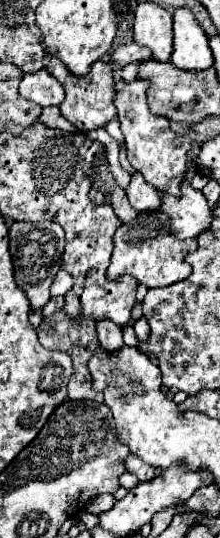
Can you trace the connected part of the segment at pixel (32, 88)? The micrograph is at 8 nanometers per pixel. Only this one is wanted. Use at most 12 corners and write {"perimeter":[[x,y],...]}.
{"perimeter":[[48,70],[26,74],[20,94],[42,108],[60,106],[62,84]]}

